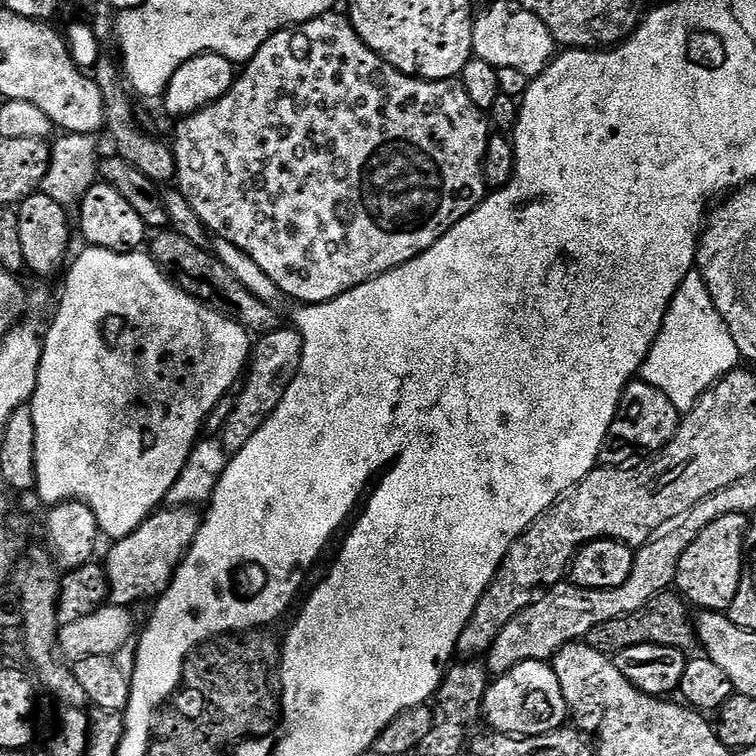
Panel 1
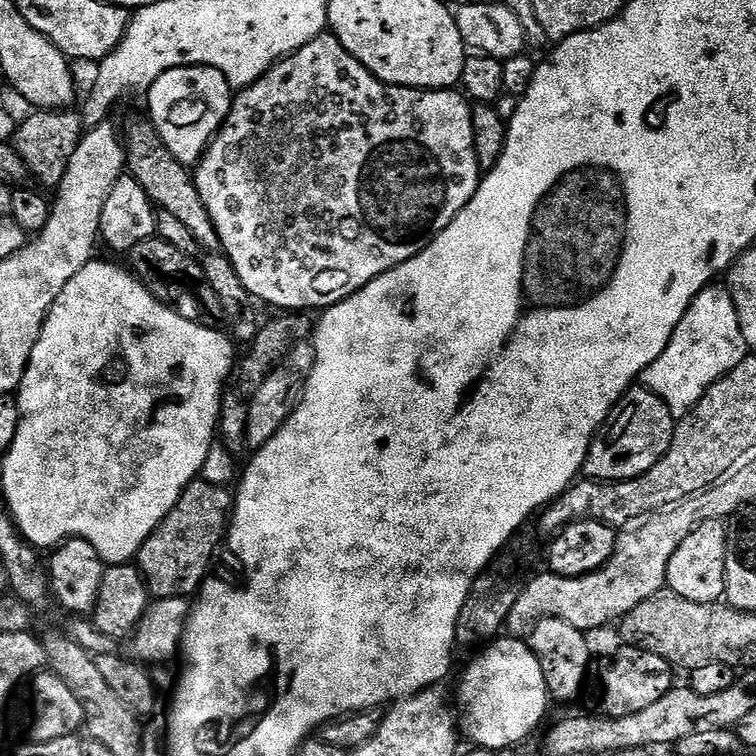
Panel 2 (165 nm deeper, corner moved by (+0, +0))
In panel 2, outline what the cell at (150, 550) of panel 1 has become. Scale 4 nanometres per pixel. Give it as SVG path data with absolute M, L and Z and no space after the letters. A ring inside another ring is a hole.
M193 483L176 504L176 509L156 529L155 535L145 542L138 557L138 567L153 597L192 598L204 587L210 576L208 571L212 568L212 559L215 558L216 551L225 543L229 535L230 521L234 516L234 496L231 491L229 493L228 491L227 487L218 484Z

